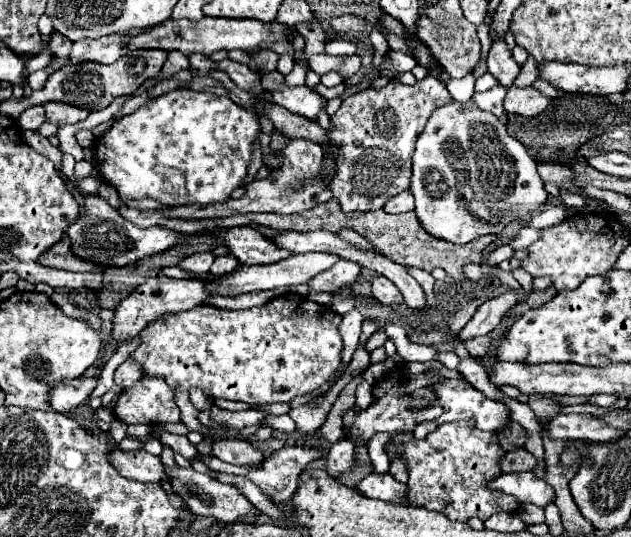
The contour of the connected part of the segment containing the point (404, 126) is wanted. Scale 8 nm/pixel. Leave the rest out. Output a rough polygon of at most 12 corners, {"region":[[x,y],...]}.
{"region":[[430,75],[342,101],[330,117],[346,213],[408,189],[414,141],[448,101]]}

